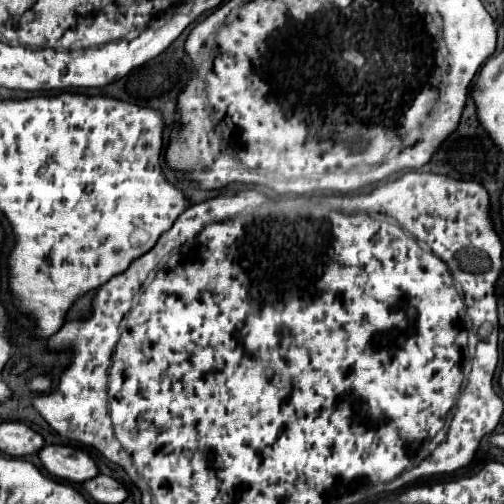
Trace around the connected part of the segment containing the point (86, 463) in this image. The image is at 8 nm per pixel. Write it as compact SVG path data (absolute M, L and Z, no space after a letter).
M45 445L39 449L37 457L47 473L57 479L79 483L97 475L93 459L73 445Z

